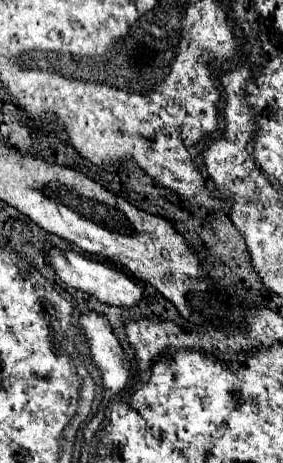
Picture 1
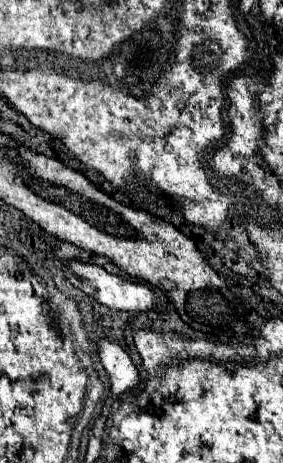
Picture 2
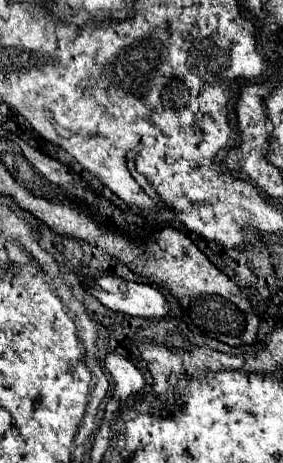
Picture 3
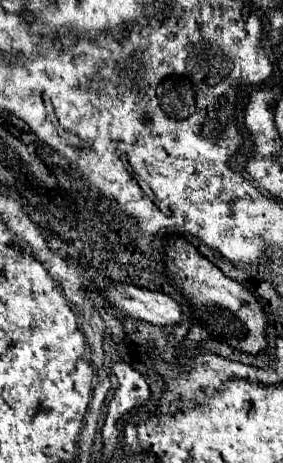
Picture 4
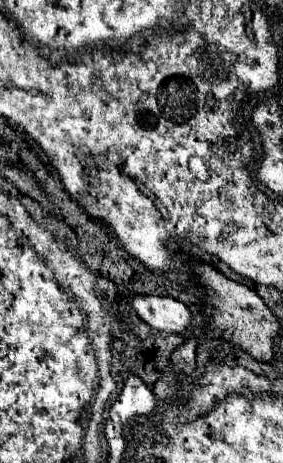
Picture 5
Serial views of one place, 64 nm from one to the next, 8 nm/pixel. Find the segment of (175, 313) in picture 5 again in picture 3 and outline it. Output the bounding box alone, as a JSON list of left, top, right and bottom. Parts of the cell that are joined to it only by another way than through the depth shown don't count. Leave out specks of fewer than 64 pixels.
[88,276,170,318]

